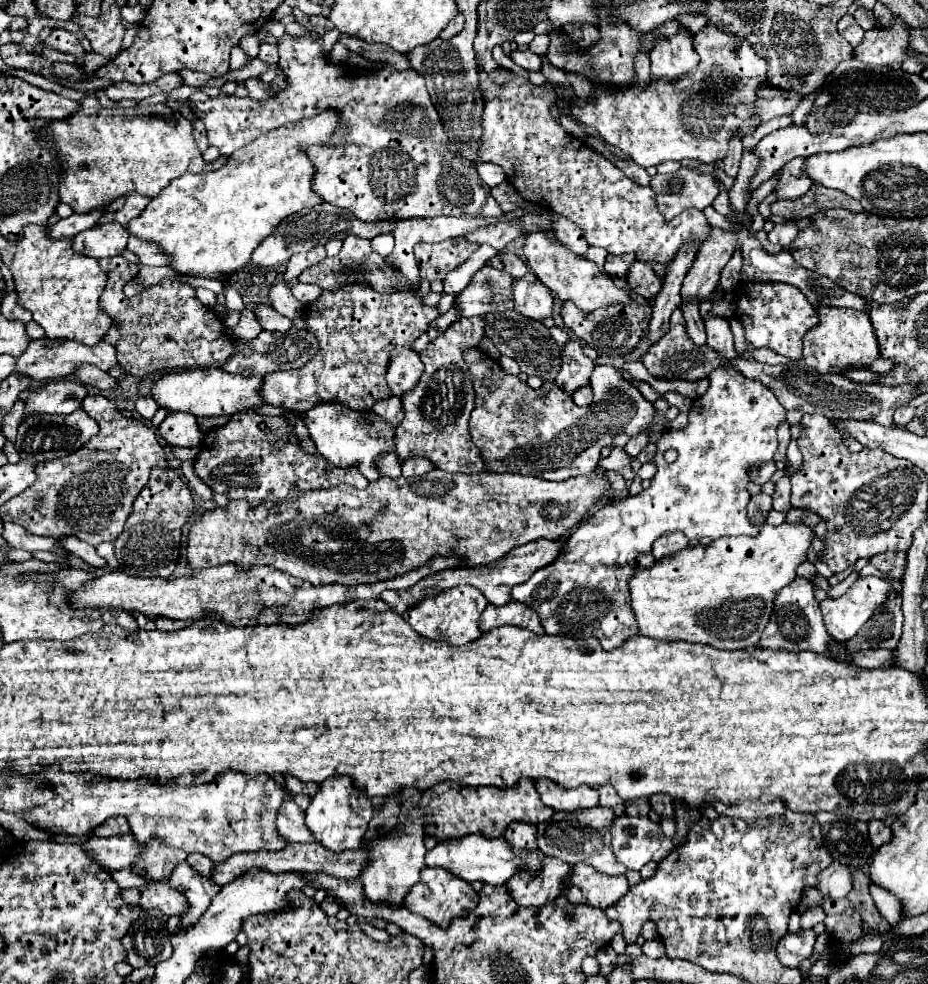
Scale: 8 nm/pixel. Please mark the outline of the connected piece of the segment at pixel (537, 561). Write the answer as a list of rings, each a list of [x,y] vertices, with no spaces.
[[[565,536],[559,538],[559,540],[547,540],[547,538],[539,538],[537,542],[529,542],[525,546],[519,546],[519,548],[513,548],[509,554],[505,554],[505,558],[499,558],[497,562],[493,562],[491,566],[475,566],[475,568],[449,568],[449,570],[441,570],[439,574],[435,576],[429,576],[429,578],[423,578],[419,584],[411,586],[407,592],[409,592],[409,598],[411,598],[411,604],[417,604],[421,602],[423,598],[429,598],[429,596],[437,596],[441,590],[449,590],[457,584],[471,584],[471,586],[479,586],[479,590],[485,594],[485,598],[491,602],[491,604],[497,604],[497,606],[503,606],[505,602],[509,602],[509,594],[511,594],[511,588],[517,584],[517,582],[527,582],[539,568],[543,566],[549,566],[551,562],[557,560],[557,556],[561,554],[565,546]]]

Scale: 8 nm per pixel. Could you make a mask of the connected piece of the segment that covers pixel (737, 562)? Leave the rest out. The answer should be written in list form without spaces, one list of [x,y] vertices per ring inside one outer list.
[[[763,524],[757,536],[719,538],[709,546],[699,544],[665,556],[649,568],[641,568],[637,564],[633,576],[629,578],[629,600],[639,626],[639,634],[663,642],[701,642],[721,650],[753,648],[759,642],[773,610],[773,594],[793,582],[797,576],[797,566],[807,560],[805,552],[811,544],[811,538],[813,528],[803,524]]]

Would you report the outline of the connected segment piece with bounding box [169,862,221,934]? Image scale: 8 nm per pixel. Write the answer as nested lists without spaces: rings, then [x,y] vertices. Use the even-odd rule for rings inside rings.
[[[187,862],[177,866],[173,878],[169,878],[169,884],[183,892],[189,904],[187,912],[181,916],[181,924],[173,934],[185,934],[189,926],[193,926],[201,918],[201,914],[209,908],[213,896],[221,892],[221,886],[217,886],[211,878],[197,874],[197,870],[193,870]]]

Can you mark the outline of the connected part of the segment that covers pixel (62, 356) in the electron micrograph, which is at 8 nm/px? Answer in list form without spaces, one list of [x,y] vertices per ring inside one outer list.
[[[31,340],[31,344],[27,346],[27,350],[17,358],[15,362],[15,374],[19,376],[27,376],[33,382],[43,382],[43,380],[51,380],[51,378],[65,378],[65,376],[73,376],[75,368],[79,364],[93,364],[99,366],[101,370],[109,372],[113,366],[117,366],[117,352],[113,350],[111,344],[107,342],[97,342],[95,346],[85,346],[79,342],[61,342],[61,346],[57,350],[49,350],[49,346],[43,346],[41,340]]]

